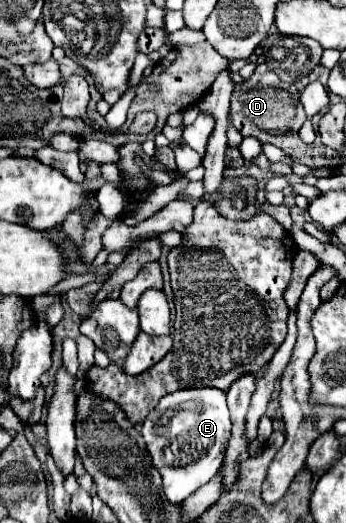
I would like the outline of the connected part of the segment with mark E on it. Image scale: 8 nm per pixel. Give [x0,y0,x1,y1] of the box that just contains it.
[141,388,231,504]

